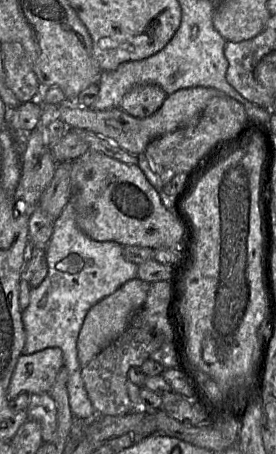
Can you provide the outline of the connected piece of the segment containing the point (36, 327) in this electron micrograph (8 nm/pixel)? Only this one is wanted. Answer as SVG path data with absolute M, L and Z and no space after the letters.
M71 201L55 220L54 231L46 248L48 273L43 282L30 289L29 305L22 310L22 322L26 332L23 354L33 354L50 347L58 347L63 352L63 365L68 371L67 391L69 405L74 418L90 420L96 417L95 410L85 389L77 357L77 339L84 318L89 309L103 298L114 293L124 283L137 278L138 265L127 261L123 256L123 246L112 241L95 241L84 234L77 225L77 213Z

